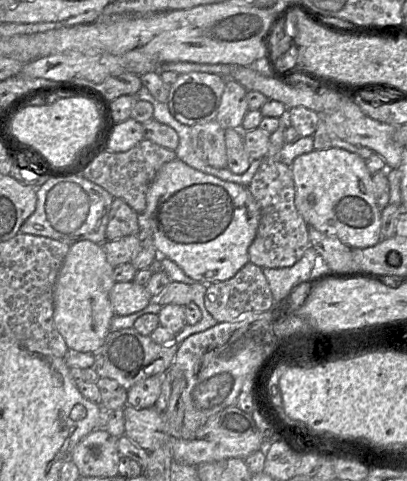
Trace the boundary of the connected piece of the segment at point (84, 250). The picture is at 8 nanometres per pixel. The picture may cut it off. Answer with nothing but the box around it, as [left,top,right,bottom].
[53,240,116,353]

